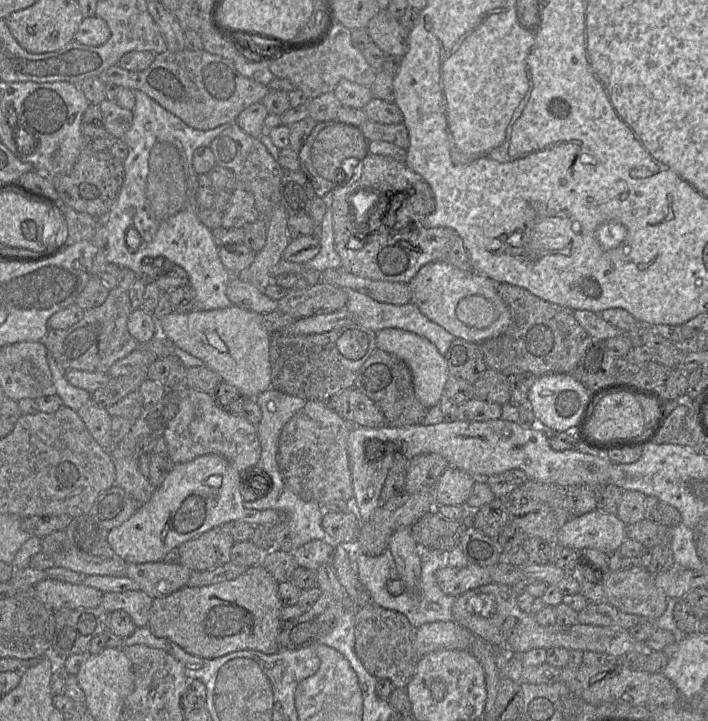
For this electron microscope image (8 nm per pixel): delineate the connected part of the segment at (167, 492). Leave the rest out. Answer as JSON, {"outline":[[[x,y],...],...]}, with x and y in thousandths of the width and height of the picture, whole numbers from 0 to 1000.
{"outline":[[[290,630],[261,642],[244,644],[230,670],[222,675],[209,696],[175,725],[153,738],[153,752],[160,764],[178,781],[229,778],[232,771],[257,753],[273,748],[304,731],[323,724],[345,724],[355,728],[387,730],[397,721],[397,713],[386,706],[347,706],[339,685],[340,655],[314,632]]]}

